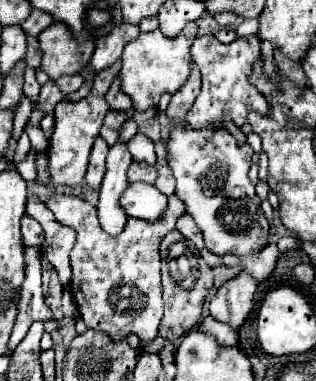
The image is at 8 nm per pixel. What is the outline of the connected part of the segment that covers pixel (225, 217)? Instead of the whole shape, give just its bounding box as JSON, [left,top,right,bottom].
[167,127,269,257]

